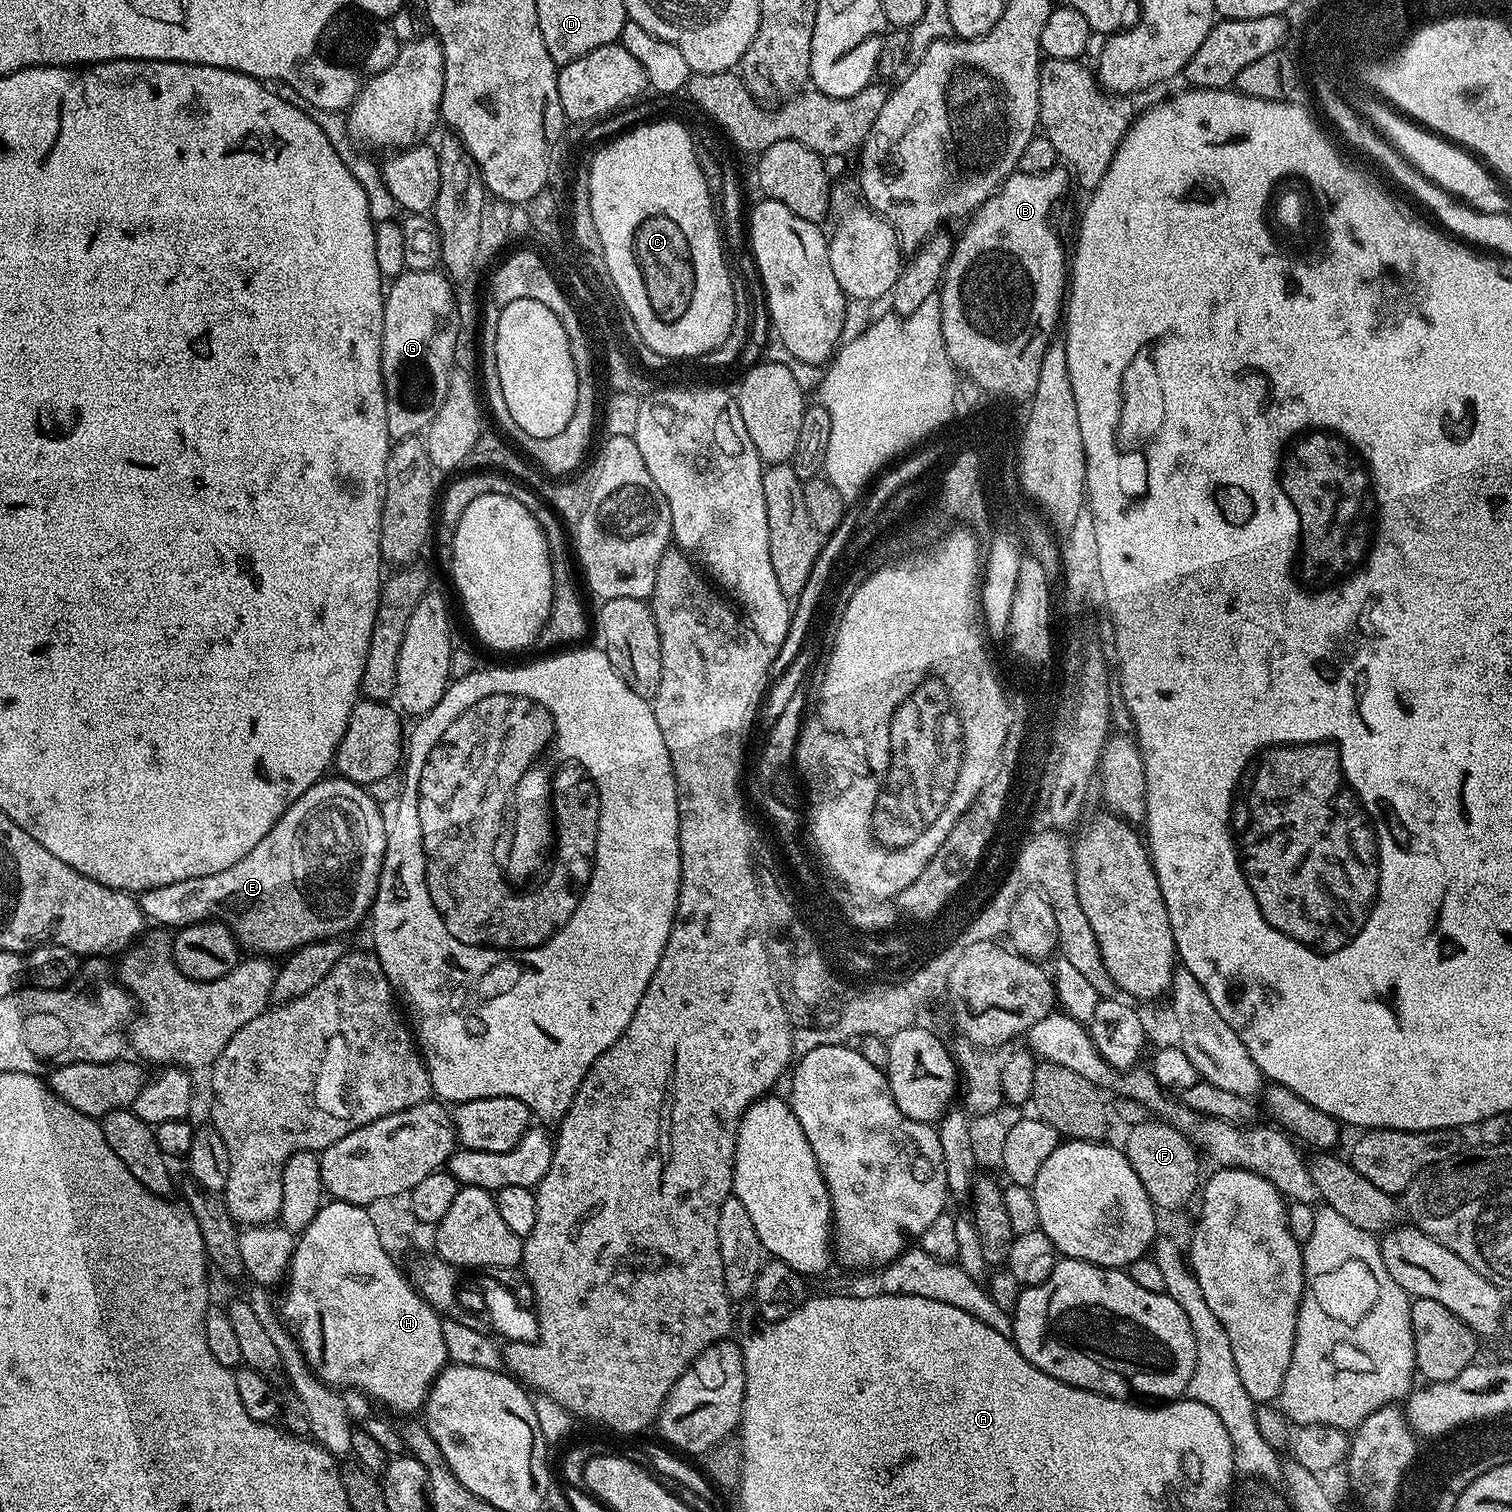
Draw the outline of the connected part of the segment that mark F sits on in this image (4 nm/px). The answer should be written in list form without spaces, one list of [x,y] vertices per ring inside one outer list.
[[[1149,1120],[1131,1126],[1126,1133],[1126,1142],[1122,1144],[1124,1156],[1130,1162],[1134,1174],[1138,1174],[1138,1182],[1142,1182],[1146,1194],[1157,1209],[1165,1208],[1172,1212],[1175,1208],[1182,1207],[1192,1195],[1192,1199],[1197,1195],[1202,1180],[1201,1157],[1188,1137],[1160,1120]]]

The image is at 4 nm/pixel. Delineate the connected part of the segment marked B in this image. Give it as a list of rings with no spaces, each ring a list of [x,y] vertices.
[[[1057,166],[1051,168],[1050,170],[1046,170],[1040,176],[1035,176],[1034,174],[1026,174],[1025,172],[1017,171],[1015,174],[1008,177],[1005,180],[1004,185],[998,189],[995,194],[982,205],[978,211],[972,215],[972,217],[967,221],[966,227],[968,229],[965,230],[964,233],[961,234],[960,240],[959,236],[958,239],[952,245],[952,256],[948,260],[948,265],[944,267],[944,279],[940,281],[938,295],[940,298],[940,309],[942,310],[942,338],[944,339],[944,345],[946,346],[946,354],[952,359],[952,367],[959,370],[961,373],[964,372],[966,375],[969,376],[970,379],[973,380],[974,383],[977,384],[978,387],[981,388],[984,392],[989,392],[992,396],[997,396],[1000,400],[1024,400],[1027,401],[1033,394],[1036,392],[1036,387],[1038,386],[1038,374],[1042,374],[1042,358],[1046,354],[1046,350],[1048,349],[1048,345],[1053,343],[1054,337],[1052,336],[1055,334],[1057,335],[1058,332],[1058,325],[1061,323],[1062,320],[1062,305],[1065,303],[1066,300],[1066,281],[1069,279],[1070,276],[1070,264],[1069,261],[1066,259],[1066,252],[1064,256],[1064,244],[1060,241],[1060,236],[1058,233],[1052,229],[1052,207],[1055,206],[1056,203],[1059,202],[1060,199],[1063,198],[1064,195],[1068,192],[1068,178],[1070,182],[1070,172],[1067,167],[1064,166]]]

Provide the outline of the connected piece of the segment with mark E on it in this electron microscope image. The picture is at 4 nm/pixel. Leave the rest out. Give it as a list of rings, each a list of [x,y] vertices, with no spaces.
[[[325,778],[310,786],[310,790],[306,790],[306,794],[302,794],[302,798],[294,801],[282,818],[278,818],[270,834],[266,834],[246,858],[238,858],[230,870],[206,878],[170,882],[170,886],[158,886],[139,893],[145,921],[152,923],[153,920],[156,923],[153,925],[164,930],[179,930],[205,922],[227,924],[241,949],[248,951],[249,948],[249,953],[263,954],[268,958],[294,952],[316,940],[343,937],[343,932],[358,927],[363,920],[365,923],[380,885],[389,825],[367,787],[343,778],[335,779]]]

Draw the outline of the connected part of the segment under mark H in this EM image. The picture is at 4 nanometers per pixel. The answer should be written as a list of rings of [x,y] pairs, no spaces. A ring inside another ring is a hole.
[[[329,1199],[321,1203],[318,1214],[314,1214],[314,1222],[306,1226],[306,1230],[299,1233],[296,1241],[296,1249],[292,1255],[292,1261],[288,1267],[286,1283],[283,1285],[284,1297],[278,1303],[278,1312],[285,1325],[294,1333],[296,1342],[300,1346],[300,1351],[304,1354],[304,1361],[312,1369],[320,1381],[328,1384],[337,1390],[353,1388],[356,1392],[361,1392],[364,1396],[369,1396],[372,1400],[377,1400],[380,1404],[385,1404],[392,1412],[408,1412],[404,1414],[416,1414],[424,1407],[424,1401],[428,1398],[428,1391],[432,1389],[432,1383],[436,1380],[436,1375],[449,1363],[448,1347],[446,1338],[442,1338],[442,1316],[435,1308],[431,1308],[422,1299],[420,1293],[416,1291],[415,1284],[407,1275],[400,1273],[400,1268],[395,1264],[394,1256],[382,1248],[382,1241],[378,1230],[370,1220],[367,1207],[342,1202],[341,1200]]]

